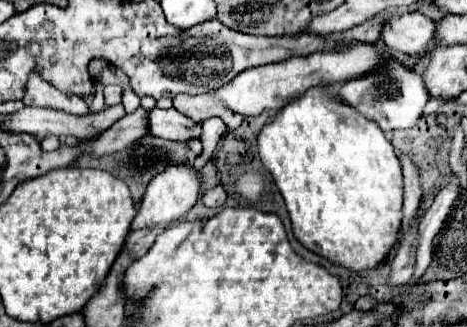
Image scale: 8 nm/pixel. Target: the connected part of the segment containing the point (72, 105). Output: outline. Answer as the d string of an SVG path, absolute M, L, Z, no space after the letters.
M33 71L33 75L29 75L27 93L23 97L23 103L33 105L33 107L51 107L51 109L59 109L65 113L73 113L73 115L89 113L89 107L81 97L57 91L51 83L41 79L41 75L37 71Z

